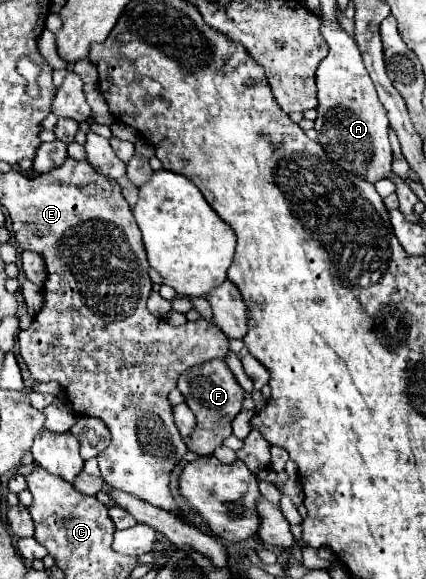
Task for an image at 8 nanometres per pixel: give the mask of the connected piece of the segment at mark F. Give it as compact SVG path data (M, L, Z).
M221 359L197 365L191 371L183 373L179 377L179 391L183 393L185 403L197 419L197 427L191 439L187 441L189 451L195 451L197 455L213 455L213 451L223 443L223 439L231 435L231 421L241 411L245 391L239 387L227 363Z

